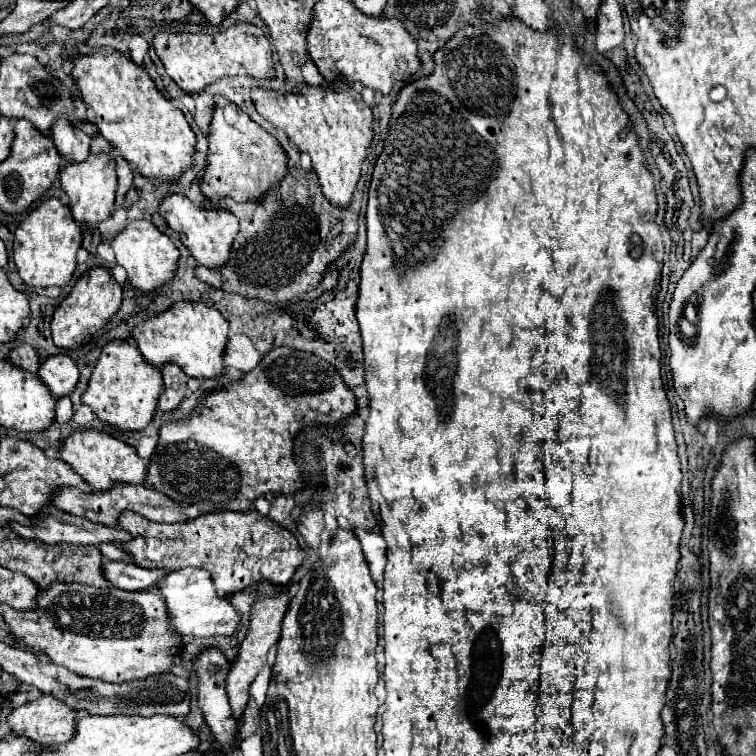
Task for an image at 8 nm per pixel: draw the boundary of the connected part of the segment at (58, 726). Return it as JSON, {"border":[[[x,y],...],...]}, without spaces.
{"border":[[[41,696],[13,708],[7,716],[7,724],[17,736],[33,740],[41,746],[63,744],[71,738],[75,728],[75,710],[67,708],[53,696]]]}

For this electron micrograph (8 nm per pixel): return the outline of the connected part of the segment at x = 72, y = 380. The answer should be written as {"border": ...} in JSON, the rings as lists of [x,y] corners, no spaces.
{"border":[[[55,354],[49,356],[41,366],[39,366],[39,378],[43,384],[51,390],[53,396],[65,396],[71,394],[77,380],[79,380],[79,370],[77,364],[73,362],[71,356],[65,354]]]}

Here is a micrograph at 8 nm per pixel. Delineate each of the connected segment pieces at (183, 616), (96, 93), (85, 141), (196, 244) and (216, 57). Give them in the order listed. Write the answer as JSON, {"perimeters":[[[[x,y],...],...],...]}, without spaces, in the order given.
{"perimeters":[[[[183,568],[173,570],[165,574],[157,584],[151,588],[157,592],[165,604],[169,614],[169,628],[183,636],[183,638],[195,638],[195,636],[233,636],[233,632],[239,630],[239,612],[221,596],[217,596],[211,574],[203,568]]],[[[103,46],[95,48],[91,54],[77,52],[73,56],[71,76],[81,90],[87,120],[95,124],[101,136],[113,144],[119,154],[143,176],[169,182],[191,164],[195,134],[183,112],[157,90],[145,66],[109,46]]],[[[67,118],[55,120],[55,124],[51,126],[51,138],[59,154],[63,154],[71,162],[83,162],[89,154],[91,136],[75,124],[71,124]]],[[[167,194],[161,204],[159,204],[159,214],[167,220],[169,228],[175,230],[181,238],[181,242],[187,246],[191,256],[197,260],[197,264],[203,266],[219,266],[227,262],[229,248],[233,238],[237,236],[237,220],[227,208],[211,208],[211,210],[201,210],[197,208],[187,196],[181,194]]],[[[237,22],[217,34],[191,32],[159,32],[153,34],[153,48],[161,58],[165,72],[185,92],[199,92],[221,76],[255,76],[259,80],[273,78],[271,44],[261,28],[249,22]]]]}

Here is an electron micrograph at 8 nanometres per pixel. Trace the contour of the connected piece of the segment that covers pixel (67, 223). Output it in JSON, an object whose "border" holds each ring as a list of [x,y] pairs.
{"border":[[[47,198],[33,208],[17,226],[13,260],[19,276],[29,286],[67,286],[77,266],[75,254],[81,246],[81,226],[59,198]]]}

